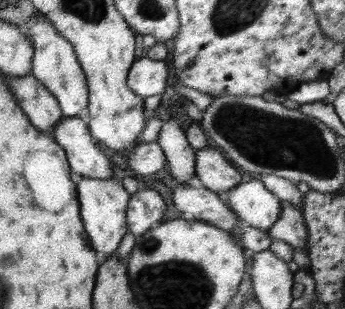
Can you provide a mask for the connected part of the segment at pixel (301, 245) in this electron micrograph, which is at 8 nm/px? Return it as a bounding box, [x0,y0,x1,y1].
[267,202,308,250]

